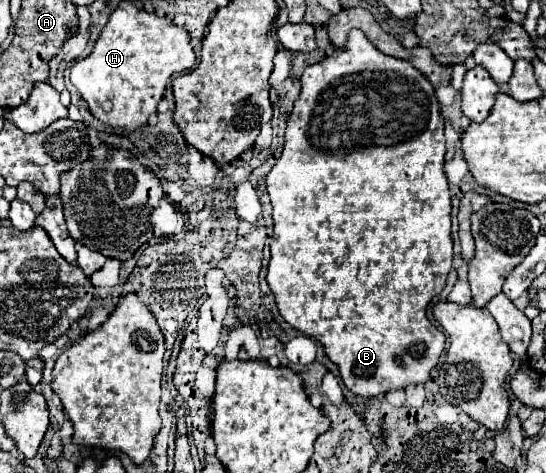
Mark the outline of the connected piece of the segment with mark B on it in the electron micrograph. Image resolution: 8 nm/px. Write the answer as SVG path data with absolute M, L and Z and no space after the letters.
M352 30L348 44L338 48L332 56L324 58L318 64L312 64L304 70L302 92L294 102L294 110L288 118L288 128L284 136L284 150L276 160L274 168L266 176L266 188L272 200L272 218L274 218L274 236L272 236L272 258L268 264L266 282L276 298L280 316L298 332L318 340L326 356L340 368L342 382L346 388L362 398L374 398L390 390L406 388L412 384L424 384L430 378L430 370L438 364L438 358L444 350L444 334L426 318L426 306L434 296L444 290L446 276L452 268L452 234L450 234L450 192L444 176L444 118L440 114L434 88L428 78L410 62L382 54L362 30Z

